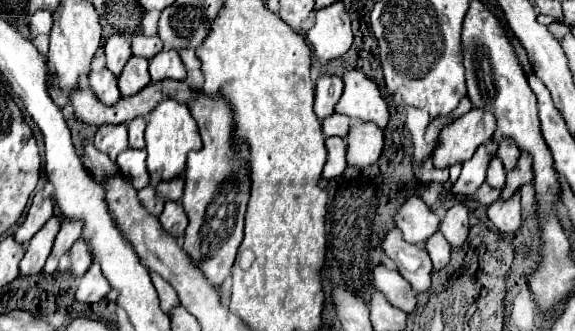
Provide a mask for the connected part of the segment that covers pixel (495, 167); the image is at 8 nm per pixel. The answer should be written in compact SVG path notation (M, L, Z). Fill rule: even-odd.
M491 156L489 168L487 168L487 184L497 190L505 186L505 168L501 166L501 160L497 156Z

